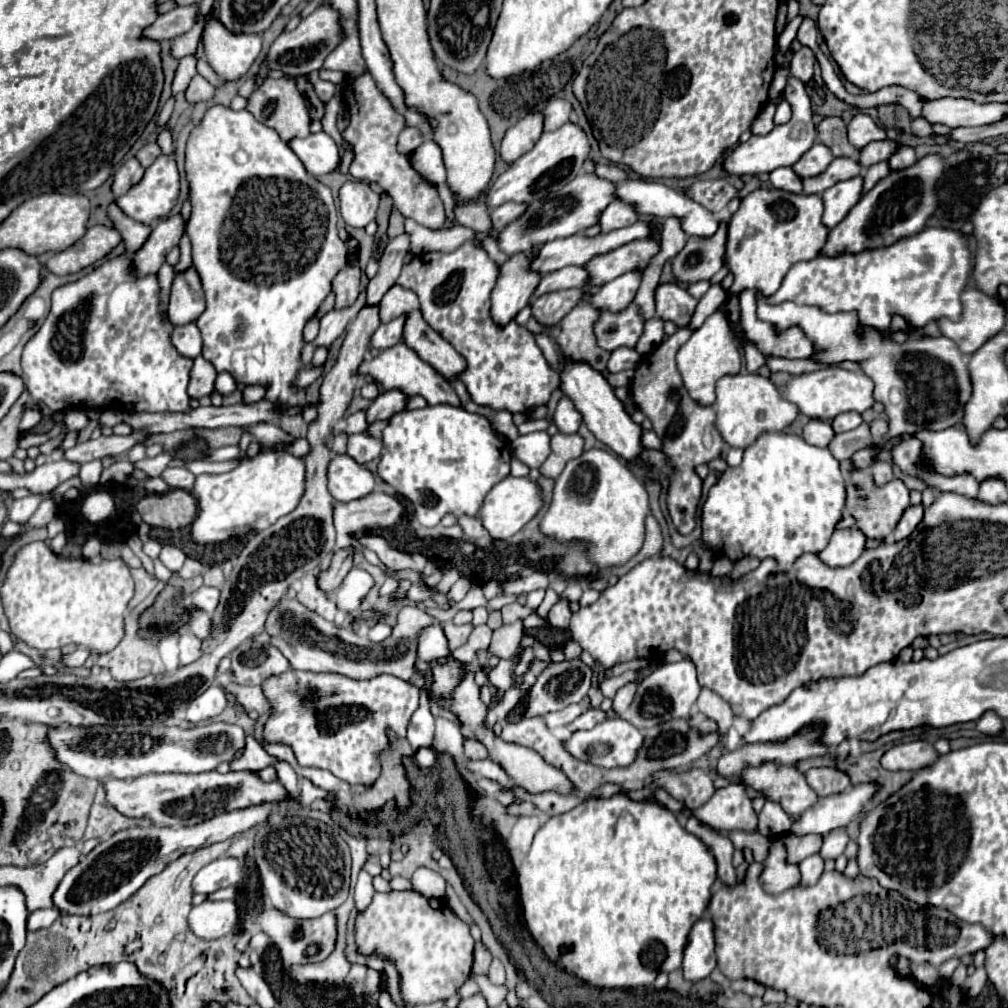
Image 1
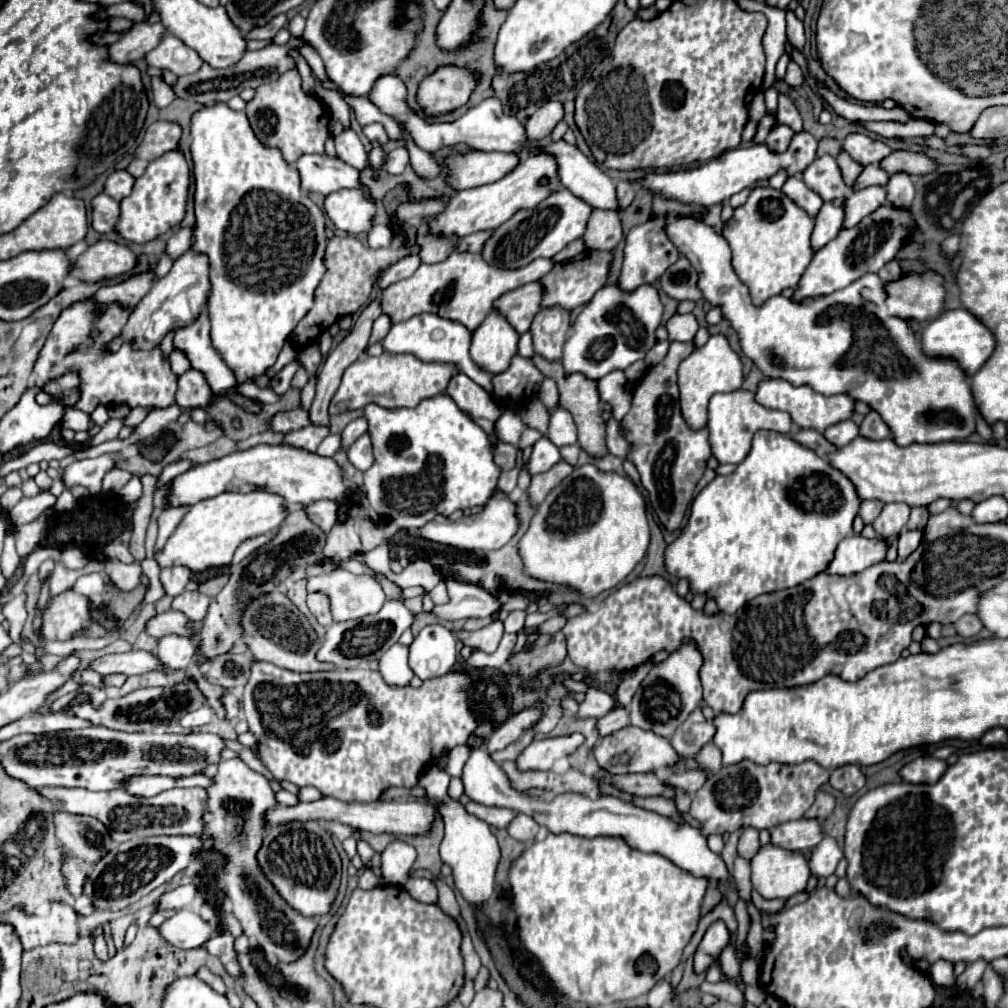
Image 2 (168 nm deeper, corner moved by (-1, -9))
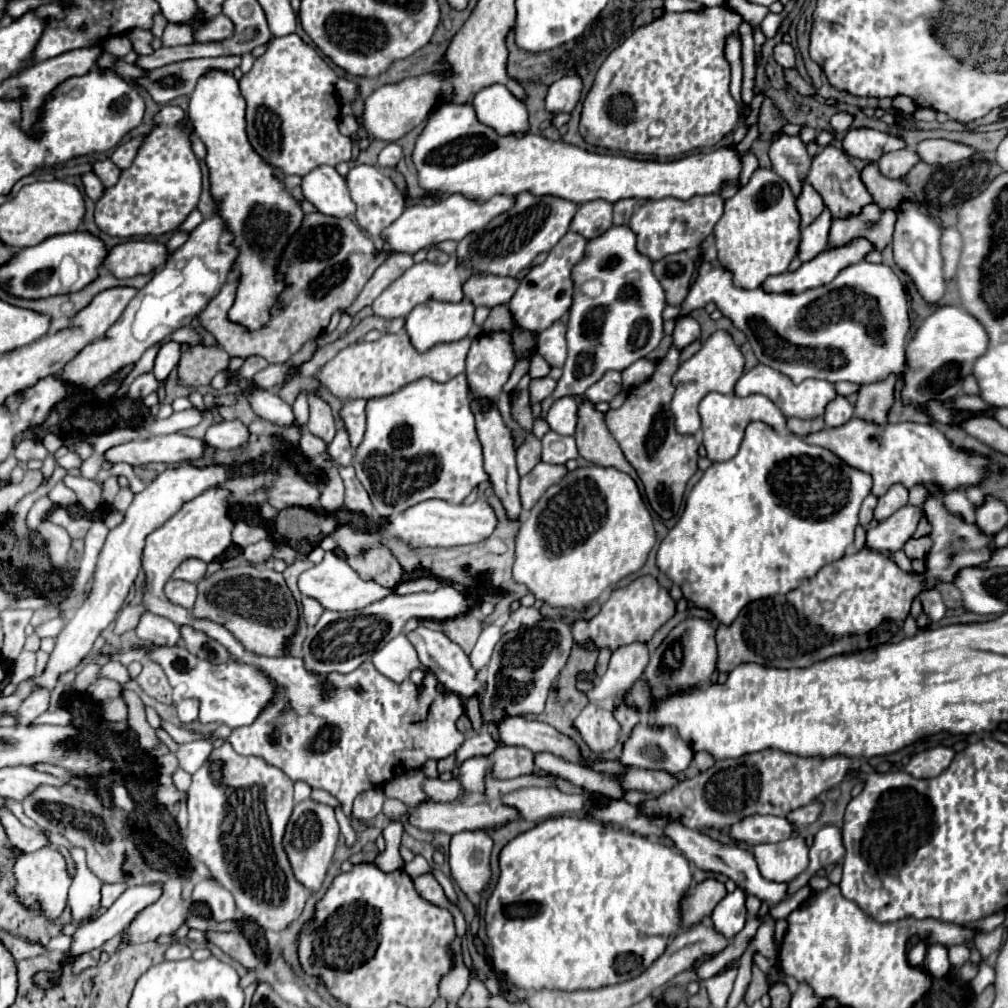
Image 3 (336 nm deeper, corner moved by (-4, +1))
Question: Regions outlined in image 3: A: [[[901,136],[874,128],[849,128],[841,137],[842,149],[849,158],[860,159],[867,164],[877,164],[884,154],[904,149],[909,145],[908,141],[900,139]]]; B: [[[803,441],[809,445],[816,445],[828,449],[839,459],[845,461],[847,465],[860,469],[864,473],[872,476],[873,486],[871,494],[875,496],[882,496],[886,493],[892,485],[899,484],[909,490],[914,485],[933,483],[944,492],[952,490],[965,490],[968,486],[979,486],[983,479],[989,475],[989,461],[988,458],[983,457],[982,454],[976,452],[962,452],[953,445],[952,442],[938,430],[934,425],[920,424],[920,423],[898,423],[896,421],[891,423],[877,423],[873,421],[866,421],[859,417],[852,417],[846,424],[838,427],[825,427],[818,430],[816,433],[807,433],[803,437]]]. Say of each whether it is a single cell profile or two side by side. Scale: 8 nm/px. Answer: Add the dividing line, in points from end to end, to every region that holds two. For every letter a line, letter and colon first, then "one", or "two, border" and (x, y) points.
A: one
B: one

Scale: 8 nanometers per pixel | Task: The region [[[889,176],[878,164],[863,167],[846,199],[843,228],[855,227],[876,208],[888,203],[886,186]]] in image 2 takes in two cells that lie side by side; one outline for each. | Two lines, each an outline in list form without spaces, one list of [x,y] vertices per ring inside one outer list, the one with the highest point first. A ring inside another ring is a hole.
[[[878,164],[863,167],[859,176],[856,176],[850,191],[855,192],[873,185],[887,186],[889,176]]]
[[[873,185],[859,191],[849,191],[845,204],[843,228],[855,227],[876,208],[887,202],[886,186]]]

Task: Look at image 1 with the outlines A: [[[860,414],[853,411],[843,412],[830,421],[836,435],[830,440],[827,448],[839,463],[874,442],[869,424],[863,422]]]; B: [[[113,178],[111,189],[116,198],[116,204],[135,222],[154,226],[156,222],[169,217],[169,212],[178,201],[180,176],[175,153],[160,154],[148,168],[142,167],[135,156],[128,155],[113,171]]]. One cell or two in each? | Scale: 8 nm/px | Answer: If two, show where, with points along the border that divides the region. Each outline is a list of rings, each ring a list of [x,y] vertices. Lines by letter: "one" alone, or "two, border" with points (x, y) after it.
A: two, border (863, 423), (847, 431), (836, 433)
B: two, border (145, 168), (143, 176), (116, 199)

